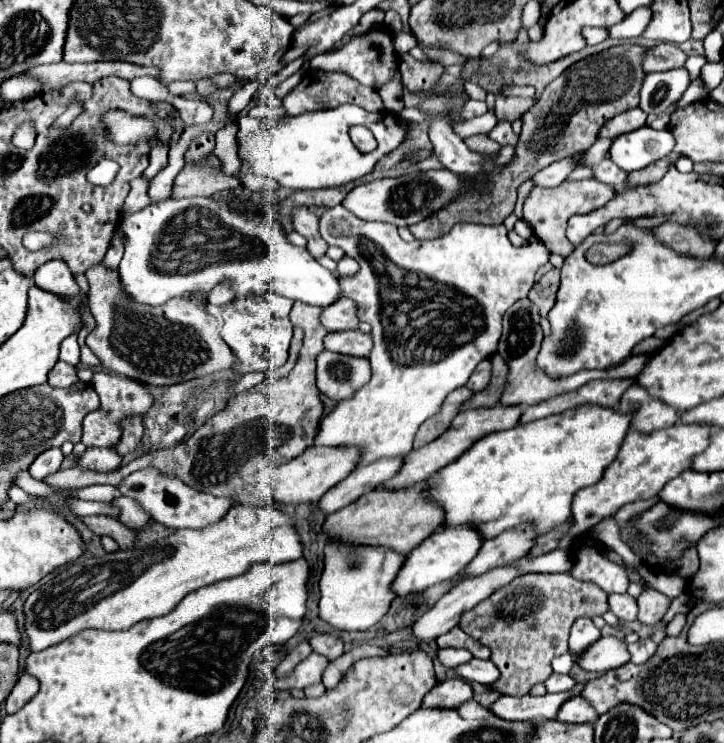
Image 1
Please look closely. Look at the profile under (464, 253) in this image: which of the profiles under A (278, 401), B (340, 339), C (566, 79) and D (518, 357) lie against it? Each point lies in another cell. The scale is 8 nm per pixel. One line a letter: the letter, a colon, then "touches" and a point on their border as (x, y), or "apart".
A: touches (316, 431)
B: touches (372, 346)
C: touches (456, 224)
D: touches (502, 318)

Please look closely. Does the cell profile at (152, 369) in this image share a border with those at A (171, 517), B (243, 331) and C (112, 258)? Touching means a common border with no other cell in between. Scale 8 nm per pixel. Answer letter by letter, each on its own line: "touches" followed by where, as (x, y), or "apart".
A: apart
B: touches (226, 343)
C: touches (108, 268)

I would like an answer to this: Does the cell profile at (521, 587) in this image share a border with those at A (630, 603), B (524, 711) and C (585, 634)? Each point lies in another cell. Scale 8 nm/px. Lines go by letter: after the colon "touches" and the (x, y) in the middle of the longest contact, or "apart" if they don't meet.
A: touches (607, 603)
B: touches (515, 695)
C: touches (572, 626)

